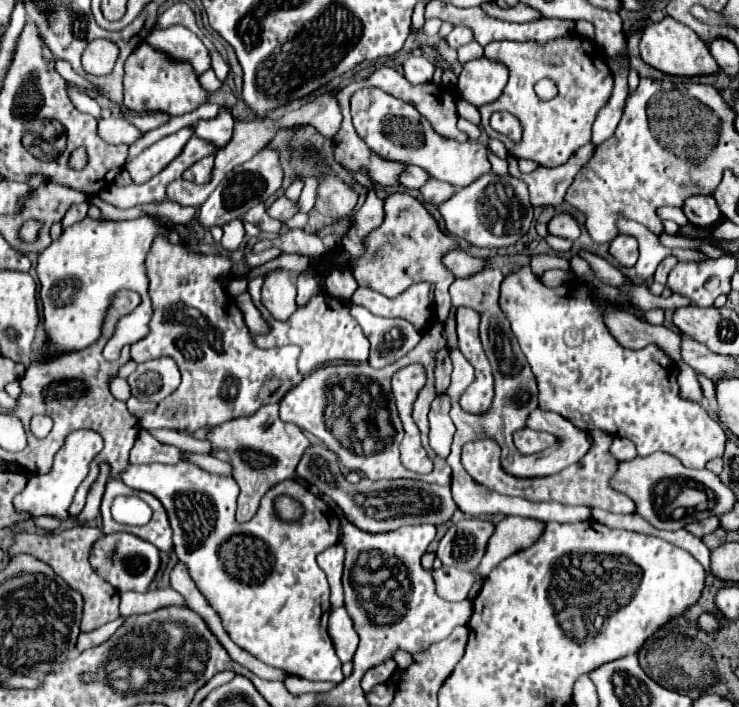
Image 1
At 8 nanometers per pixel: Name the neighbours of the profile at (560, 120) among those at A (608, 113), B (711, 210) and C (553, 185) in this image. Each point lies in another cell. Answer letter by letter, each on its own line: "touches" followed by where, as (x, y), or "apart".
A: touches (602, 108)
B: apart
C: touches (569, 159)

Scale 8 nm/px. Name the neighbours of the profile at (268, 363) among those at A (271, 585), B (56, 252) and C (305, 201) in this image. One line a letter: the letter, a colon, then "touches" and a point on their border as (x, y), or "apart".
A: touches (156, 462)
B: touches (148, 290)
C: apart

